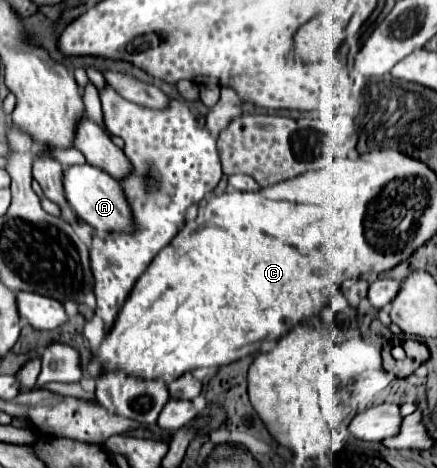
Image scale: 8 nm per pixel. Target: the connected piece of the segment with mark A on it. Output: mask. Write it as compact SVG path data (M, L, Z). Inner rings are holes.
M90 163L70 165L64 171L62 187L64 187L68 205L76 211L76 215L84 223L92 225L94 231L104 233L104 231L130 231L132 229L132 215L130 215L126 197L122 193L122 185L106 171L102 171Z

